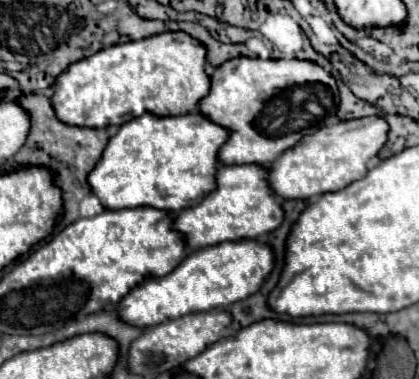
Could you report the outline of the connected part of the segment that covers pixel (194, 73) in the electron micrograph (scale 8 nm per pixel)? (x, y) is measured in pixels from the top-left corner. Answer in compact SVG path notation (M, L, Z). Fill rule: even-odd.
M164 32L158 36L150 36L138 42L116 44L96 54L70 64L56 80L52 92L52 108L60 122L68 126L82 128L106 128L106 126L122 126L134 116L142 116L150 112L154 116L180 116L196 110L198 100L206 96L210 90L210 76L204 70L206 66L206 48L198 44L198 40L190 40L184 32Z

